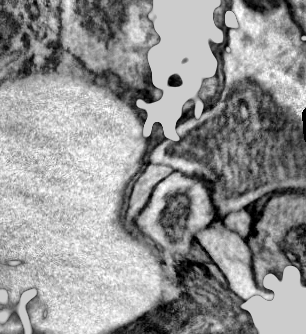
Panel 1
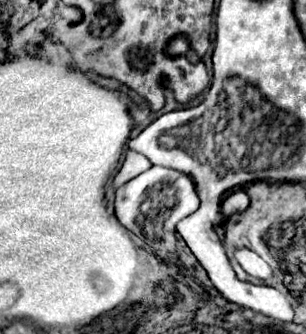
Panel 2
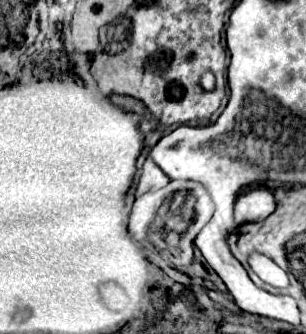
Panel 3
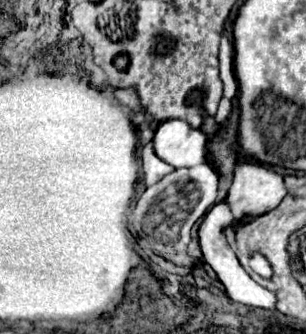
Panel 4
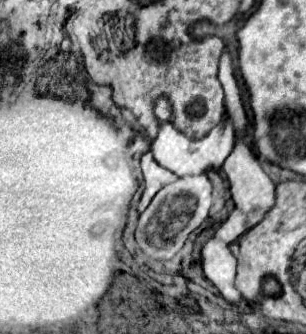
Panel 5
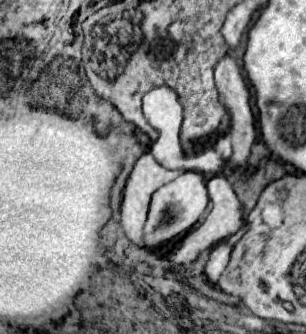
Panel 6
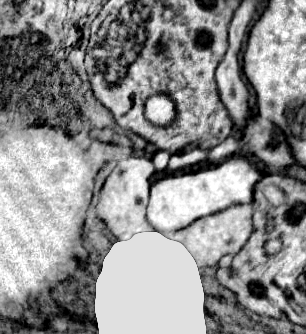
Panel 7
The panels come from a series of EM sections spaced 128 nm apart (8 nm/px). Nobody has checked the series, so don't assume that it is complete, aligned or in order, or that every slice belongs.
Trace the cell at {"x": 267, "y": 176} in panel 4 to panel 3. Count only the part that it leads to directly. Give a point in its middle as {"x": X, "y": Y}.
{"x": 259, "y": 205}

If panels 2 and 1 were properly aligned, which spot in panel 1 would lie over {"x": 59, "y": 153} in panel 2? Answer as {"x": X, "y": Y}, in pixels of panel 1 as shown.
{"x": 74, "y": 168}

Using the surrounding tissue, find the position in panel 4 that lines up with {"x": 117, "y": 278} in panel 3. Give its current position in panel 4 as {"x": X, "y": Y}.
{"x": 115, "y": 267}

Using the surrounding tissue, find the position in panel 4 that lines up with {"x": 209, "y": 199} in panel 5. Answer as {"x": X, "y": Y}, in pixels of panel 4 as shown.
{"x": 208, "y": 190}

